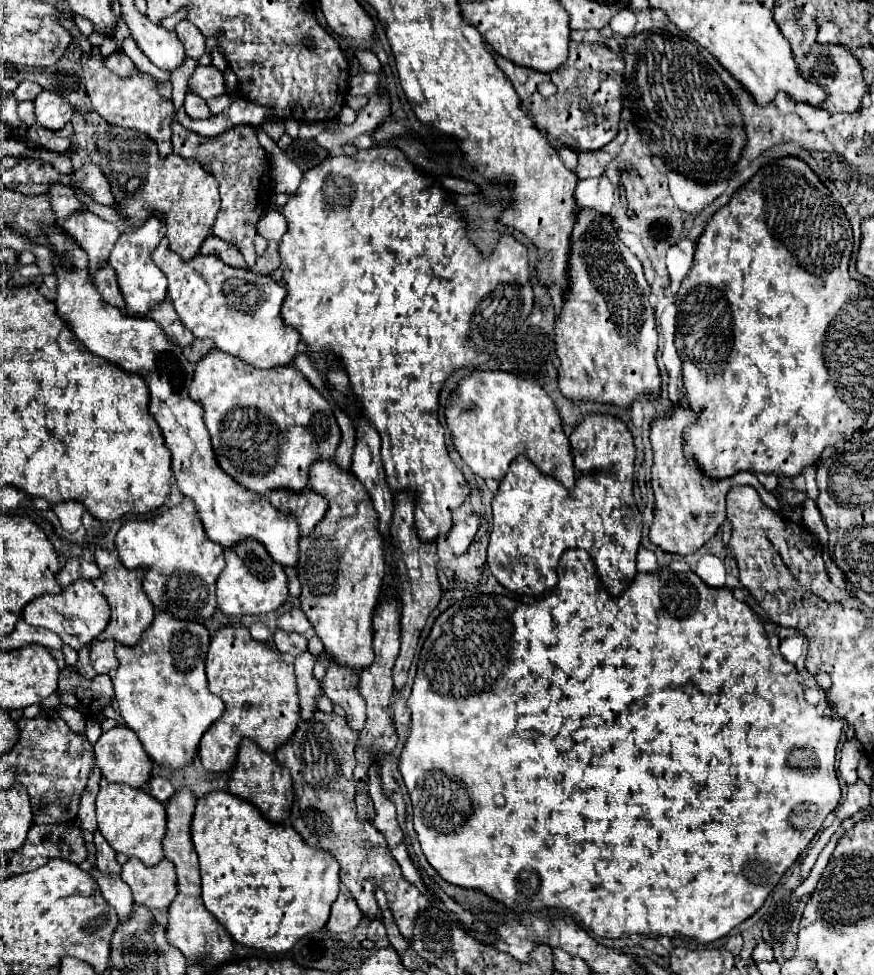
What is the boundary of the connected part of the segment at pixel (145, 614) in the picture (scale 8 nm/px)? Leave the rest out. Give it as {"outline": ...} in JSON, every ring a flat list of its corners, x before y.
{"outline":[[96,547,94,549,94,559,98,569,102,571,102,575,98,579,94,579,94,587,108,599,110,609,112,609,112,617,108,627,104,629,104,633,100,633,98,639,114,639,120,641,124,645,136,645,142,637,142,631,152,623,154,619,154,607,152,603,148,603,148,597,144,595,142,589,142,577,144,577,144,569,126,569,118,555,108,553,104,547]]}

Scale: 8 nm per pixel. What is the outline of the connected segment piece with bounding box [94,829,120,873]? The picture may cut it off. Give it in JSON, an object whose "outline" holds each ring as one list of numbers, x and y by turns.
{"outline":[[94,831,94,845,96,845,96,865,104,873,120,873,120,863,116,861,116,851,108,847,104,835,100,831]]}

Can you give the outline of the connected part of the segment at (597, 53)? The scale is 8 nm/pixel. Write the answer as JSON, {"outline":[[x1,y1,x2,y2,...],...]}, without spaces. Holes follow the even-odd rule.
{"outline":[[570,41,566,63,552,73,516,67,510,59,500,59,500,55,496,55,496,63,518,93,522,111,534,119,540,131,546,131,550,137,570,145,574,151,596,151,616,137,622,113,624,57,612,53,604,41],[542,81,552,81,558,87,558,93,548,99,538,95,536,85],[580,101,588,101,588,109,580,109]]}

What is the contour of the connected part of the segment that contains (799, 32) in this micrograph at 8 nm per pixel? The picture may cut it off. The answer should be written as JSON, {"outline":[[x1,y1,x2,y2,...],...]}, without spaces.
{"outline":[[780,23,778,27,784,33,784,37,790,41,796,61,802,61,804,55,808,55,808,51,816,43,818,27,816,25,812,25,812,27,796,27,796,25,788,27,788,23]]}

